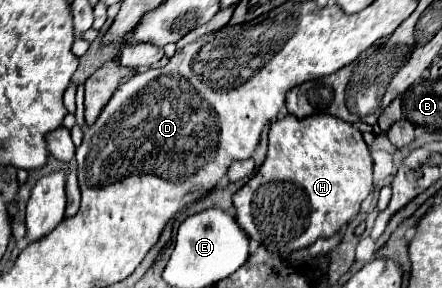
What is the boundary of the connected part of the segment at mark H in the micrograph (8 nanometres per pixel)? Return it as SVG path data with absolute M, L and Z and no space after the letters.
M286 115L284 119L278 119L270 125L266 161L258 173L234 195L236 221L250 239L256 239L266 249L280 247L280 255L286 257L292 251L310 247L318 239L336 235L344 225L348 225L352 217L358 215L364 199L372 193L372 189L372 157L356 127L332 115L310 115L304 119Z

